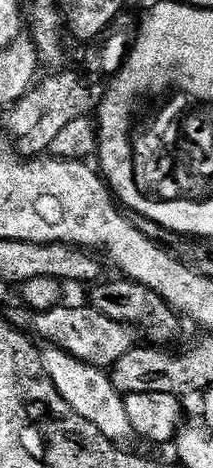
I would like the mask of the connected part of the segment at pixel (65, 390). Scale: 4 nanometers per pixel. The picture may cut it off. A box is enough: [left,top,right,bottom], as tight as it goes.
[40,345,132,441]

